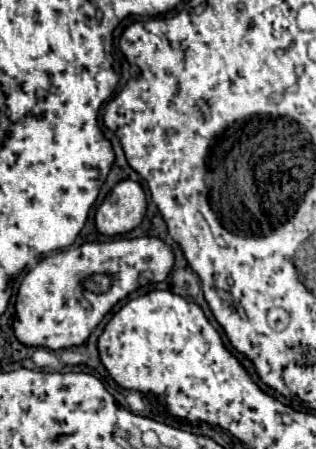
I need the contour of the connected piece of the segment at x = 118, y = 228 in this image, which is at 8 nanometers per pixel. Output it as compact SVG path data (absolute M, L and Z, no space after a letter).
M120 181L96 209L96 229L116 237L136 229L146 213L146 195L136 181Z

